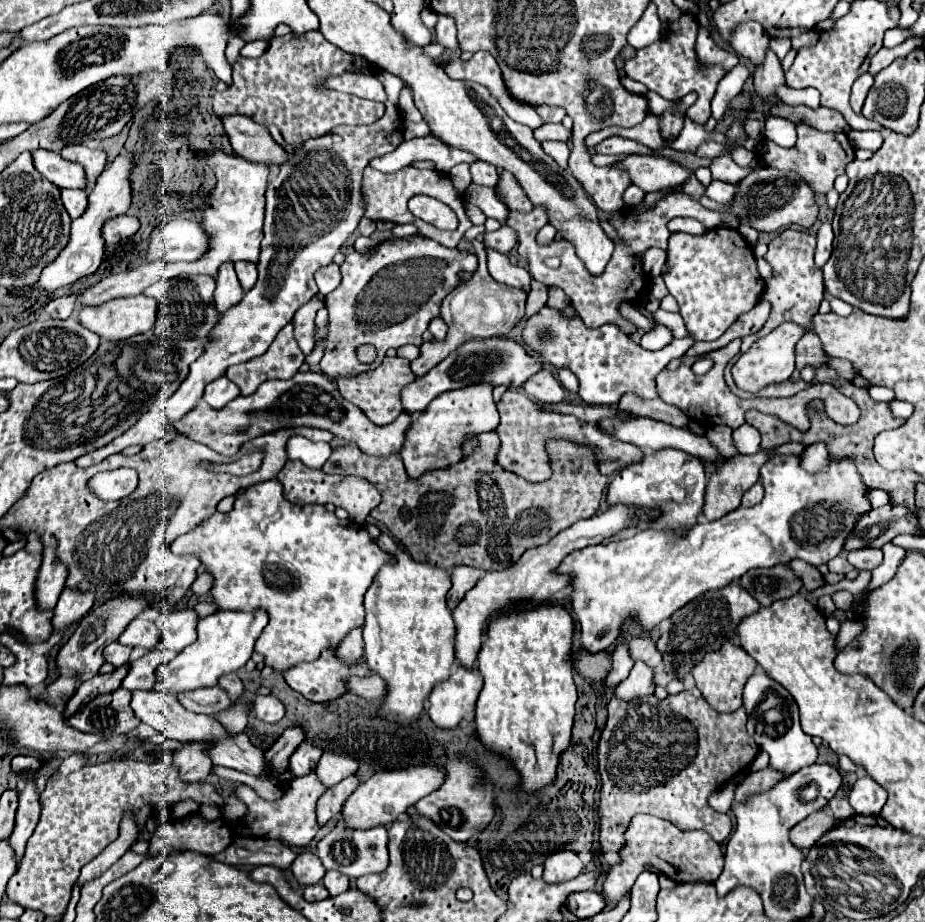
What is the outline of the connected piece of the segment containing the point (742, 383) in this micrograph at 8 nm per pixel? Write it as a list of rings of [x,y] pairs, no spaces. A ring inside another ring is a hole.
[[[784,322],[780,328],[776,328],[772,334],[760,338],[748,352],[744,352],[736,364],[732,366],[732,376],[734,382],[740,390],[746,390],[750,394],[758,394],[762,388],[766,388],[768,384],[776,384],[776,382],[784,382],[788,380],[788,376],[792,374],[792,366],[794,366],[794,346],[796,342],[804,336],[804,332],[808,332],[806,328],[800,328],[798,324],[792,322]]]

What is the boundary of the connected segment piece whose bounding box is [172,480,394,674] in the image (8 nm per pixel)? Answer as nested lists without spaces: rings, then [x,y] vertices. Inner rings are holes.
[[[278,480],[250,486],[236,498],[230,512],[222,514],[216,510],[208,520],[192,528],[192,532],[178,536],[172,544],[172,552],[178,556],[200,556],[202,566],[212,576],[210,594],[218,610],[266,610],[270,620],[256,640],[254,650],[264,656],[264,664],[270,666],[276,674],[284,674],[288,668],[300,662],[316,660],[324,648],[338,648],[340,640],[344,640],[352,628],[362,626],[365,617],[362,596],[378,570],[394,562],[394,556],[378,548],[364,526],[352,520],[340,520],[324,506],[298,506],[288,502],[282,496],[282,484]],[[270,566],[286,570],[294,580],[294,588],[280,588],[284,584],[276,578],[276,574],[270,574]]]

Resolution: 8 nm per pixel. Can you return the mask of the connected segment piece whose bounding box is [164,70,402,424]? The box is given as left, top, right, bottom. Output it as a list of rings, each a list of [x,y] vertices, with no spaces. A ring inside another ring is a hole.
[[[384,70],[376,72],[376,76],[380,78],[380,82],[384,84],[388,92],[386,114],[372,126],[336,126],[326,136],[308,140],[296,150],[296,154],[286,164],[280,166],[278,178],[268,184],[264,240],[262,240],[262,250],[260,250],[260,260],[258,260],[258,282],[254,284],[254,288],[244,292],[244,298],[238,304],[234,304],[230,310],[222,314],[220,322],[210,332],[212,336],[210,344],[206,346],[204,354],[192,364],[188,378],[180,384],[180,388],[168,400],[164,400],[164,416],[172,424],[180,420],[182,416],[186,416],[202,400],[202,392],[206,384],[220,378],[226,372],[226,368],[246,362],[250,358],[256,358],[268,350],[278,330],[284,328],[292,320],[294,312],[318,294],[314,272],[320,270],[322,266],[332,264],[332,258],[340,252],[348,236],[356,230],[358,220],[364,214],[362,200],[360,200],[362,170],[366,168],[368,160],[392,152],[402,142],[402,116],[398,112],[398,94],[402,90],[402,80]]]

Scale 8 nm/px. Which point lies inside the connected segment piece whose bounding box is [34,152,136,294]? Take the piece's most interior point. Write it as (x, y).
(112, 194)

